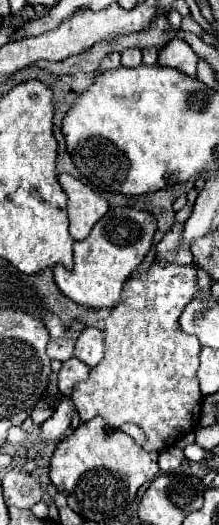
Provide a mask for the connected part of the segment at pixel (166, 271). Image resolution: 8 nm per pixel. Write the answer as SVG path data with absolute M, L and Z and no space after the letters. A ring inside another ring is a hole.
M154 261L148 271L132 275L124 287L120 303L110 311L104 329L106 335L106 349L104 359L90 369L90 377L82 383L76 383L72 401L80 415L80 421L92 421L94 417L102 417L106 427L120 429L122 425L138 425L144 435L146 451L166 451L174 447L184 435L196 429L200 421L200 405L202 393L198 389L198 355L200 343L196 337L186 335L180 331L178 319L184 307L196 297L198 283L196 283L196 267L194 265L176 265L168 261Z

